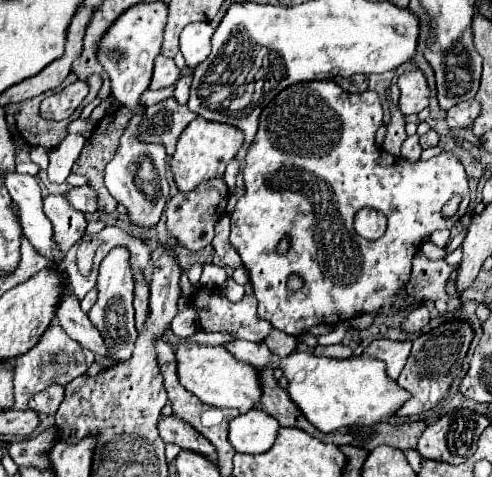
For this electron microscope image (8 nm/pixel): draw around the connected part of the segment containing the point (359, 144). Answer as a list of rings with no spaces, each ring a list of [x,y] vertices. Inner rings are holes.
[[[297,82],[297,86],[289,86],[289,90],[277,94],[261,112],[259,130],[247,150],[243,170],[245,194],[231,214],[231,244],[249,270],[259,302],[259,316],[269,320],[273,328],[299,336],[303,330],[319,324],[333,326],[359,314],[395,312],[403,306],[403,302],[395,300],[395,292],[409,280],[411,260],[423,240],[431,236],[429,230],[453,228],[467,212],[469,184],[463,164],[451,152],[441,152],[435,158],[419,162],[395,158],[375,142],[381,124],[383,106],[377,92],[351,94],[335,82]],[[453,196],[461,196],[459,210],[455,218],[445,218],[441,210]],[[361,208],[377,208],[387,216],[387,230],[375,242],[361,238],[353,230],[353,216]],[[283,236],[291,236],[291,252],[285,256],[277,254],[277,244]],[[293,272],[305,280],[299,292],[285,288],[287,276]]]

